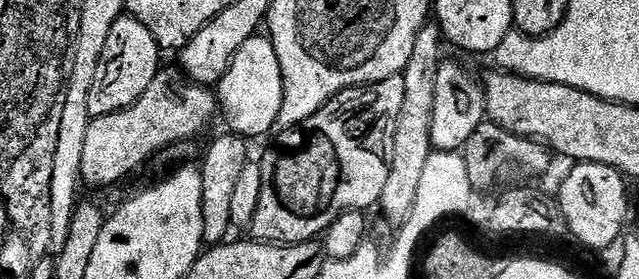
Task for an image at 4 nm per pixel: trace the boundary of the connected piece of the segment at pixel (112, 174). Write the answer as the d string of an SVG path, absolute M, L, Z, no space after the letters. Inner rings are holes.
M179 68L161 69L154 76L150 88L130 108L110 112L106 116L98 116L92 119L92 123L86 128L86 145L82 152L82 172L80 173L83 185L88 186L112 186L123 178L128 178L139 166L144 166L155 154L167 151L169 148L187 143L187 138L196 138L212 122L212 117L217 117L218 99L207 86L200 86L193 82L183 70Z

